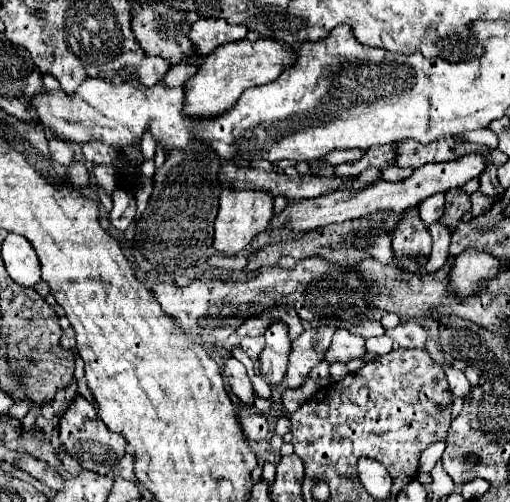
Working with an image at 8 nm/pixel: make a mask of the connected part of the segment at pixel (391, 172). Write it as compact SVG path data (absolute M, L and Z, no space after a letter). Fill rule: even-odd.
M386 167L382 169L382 179L384 181L402 181L406 177L410 177L414 173L414 169L402 169L402 167Z

